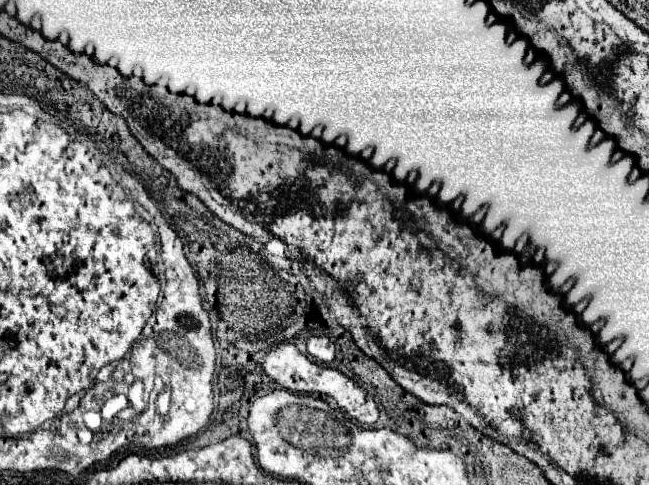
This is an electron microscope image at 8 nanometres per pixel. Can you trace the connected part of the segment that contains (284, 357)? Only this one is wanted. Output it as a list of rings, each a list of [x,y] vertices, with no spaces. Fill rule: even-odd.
[[[283,343],[281,347],[269,351],[263,361],[261,361],[263,371],[277,383],[281,383],[283,387],[287,387],[289,391],[295,393],[317,393],[317,395],[329,395],[337,401],[339,409],[355,423],[359,425],[373,425],[379,417],[379,409],[377,403],[373,401],[371,395],[367,395],[367,391],[363,391],[353,379],[345,377],[341,371],[337,369],[329,369],[329,367],[319,367],[317,363],[309,361],[303,353],[299,353],[299,349],[293,343]]]

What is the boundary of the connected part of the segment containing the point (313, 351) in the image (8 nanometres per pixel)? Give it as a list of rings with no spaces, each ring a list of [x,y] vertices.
[[[311,337],[307,341],[307,353],[323,365],[329,365],[335,359],[335,345],[331,343],[329,337]]]

